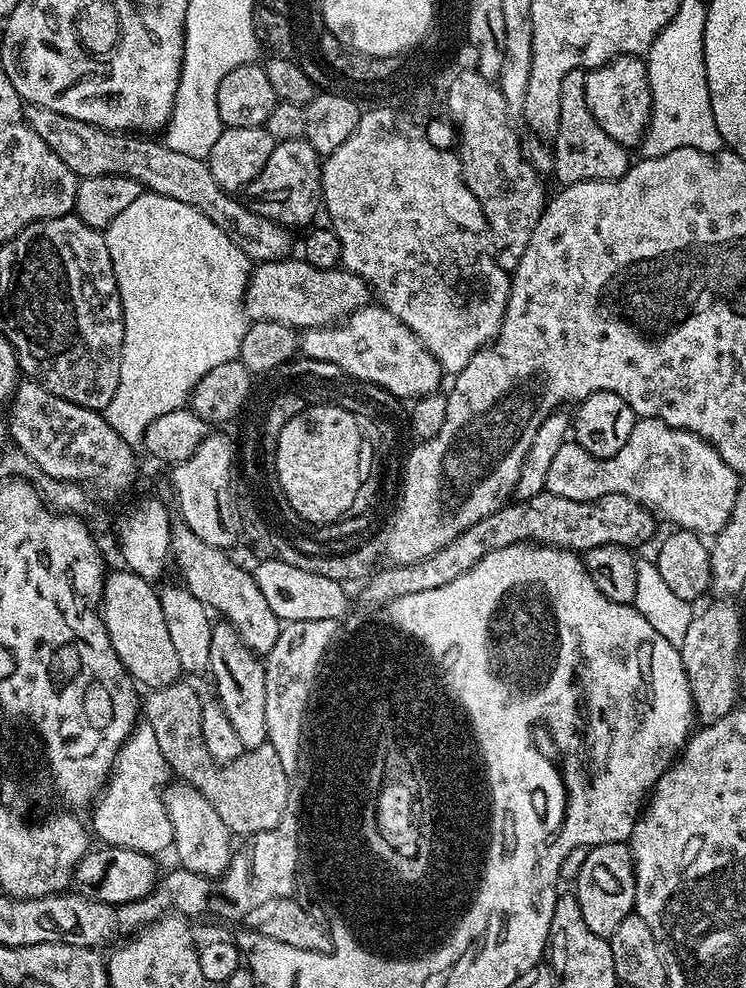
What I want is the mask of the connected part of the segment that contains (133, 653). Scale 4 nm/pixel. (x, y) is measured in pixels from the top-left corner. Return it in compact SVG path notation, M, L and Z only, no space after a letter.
M129 570L121 571L109 571L104 581L102 615L110 646L114 646L114 654L118 654L122 666L137 685L145 684L145 689L151 690L175 684L181 679L182 671L177 651L166 630L160 593L138 574Z

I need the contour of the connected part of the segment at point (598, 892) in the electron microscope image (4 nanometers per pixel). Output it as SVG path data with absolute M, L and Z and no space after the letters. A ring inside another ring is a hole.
M627 843L597 844L583 853L584 861L576 872L574 895L582 906L582 918L594 934L611 938L622 918L633 915L636 907L636 862Z

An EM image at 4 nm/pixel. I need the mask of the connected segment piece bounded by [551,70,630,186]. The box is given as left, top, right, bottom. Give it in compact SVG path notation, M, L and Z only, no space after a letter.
M570 70L566 78L562 78L558 106L560 117L558 118L558 134L554 141L552 153L552 172L556 176L557 185L577 184L587 180L615 180L628 171L630 167L629 149L622 147L590 114L586 106L586 82L585 73L581 70Z

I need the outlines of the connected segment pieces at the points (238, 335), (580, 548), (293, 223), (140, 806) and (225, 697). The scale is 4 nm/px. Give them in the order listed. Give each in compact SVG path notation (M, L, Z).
M142 192L134 200L133 205L128 206L126 210L118 214L117 218L114 218L114 221L104 230L104 233L107 249L110 250L111 264L114 266L114 278L118 282L122 310L124 311L124 345L120 355L118 390L114 394L114 398L103 408L102 415L106 423L126 443L136 446L143 441L147 427L156 418L170 414L171 411L183 408L189 403L196 383L206 374L210 374L210 370L214 370L214 366L222 366L222 362L230 362L239 357L242 338L249 326L249 321L244 314L244 291L248 285L248 277L252 275L254 264L253 261L248 259L248 255L242 250L238 250L238 246L234 246L234 242L230 242L230 238L226 238L226 234L222 234L222 230L215 226L210 218L206 218L201 211L195 210L184 202L177 202L172 198L166 198L164 195L156 193Z
M545 490L525 500L517 499L516 504L512 503L505 503L494 514L482 518L482 522L474 522L474 526L462 530L454 542L446 542L446 546L430 554L430 558L417 564L386 566L382 572L377 571L364 584L369 583L364 588L363 603L371 606L406 598L406 594L422 594L422 590L438 590L446 586L446 582L462 578L466 570L474 570L474 566L478 566L486 554L506 546L531 542L583 554L594 546L644 544L655 534L658 525L657 517L647 508L622 494L606 494L597 500L571 500L558 498L558 494Z
M281 140L276 143L266 166L246 189L246 203L258 214L283 224L289 230L303 229L322 208L320 169L322 158L308 140Z
M146 722L137 723L128 735L128 741L120 748L104 791L91 809L90 828L94 836L96 831L99 843L149 854L169 851L172 848L172 823L163 802L163 791L170 780L168 776L170 769L166 758L162 758L162 750L158 750L154 726Z
M220 622L212 629L210 638L210 675L216 683L218 703L226 710L226 718L230 718L230 726L234 726L234 734L242 742L245 750L257 748L268 742L266 730L266 674L264 660L257 656L242 642L242 638L232 625Z

